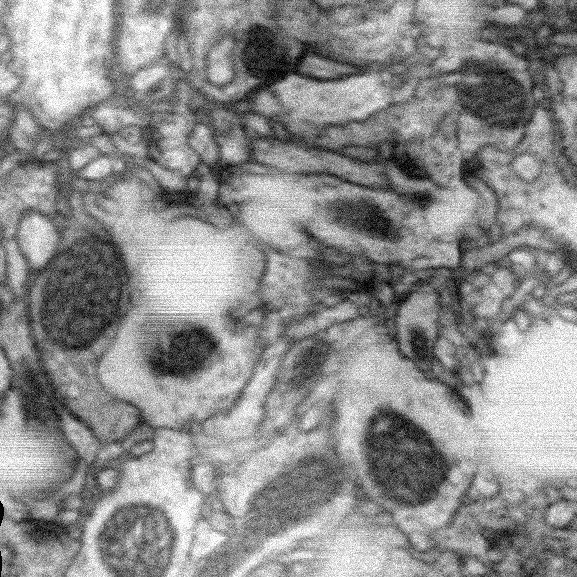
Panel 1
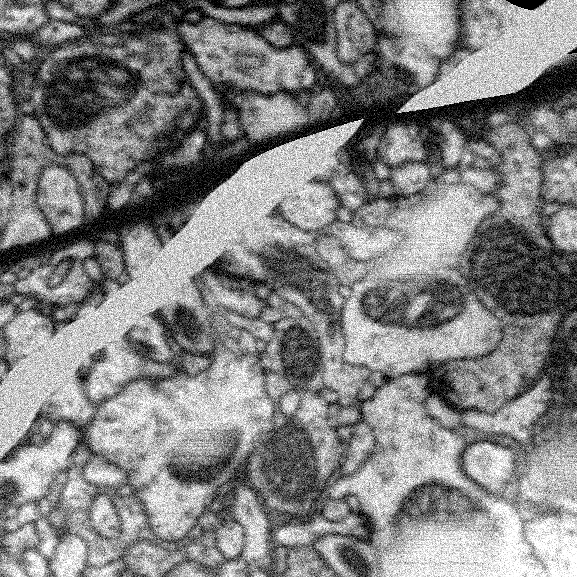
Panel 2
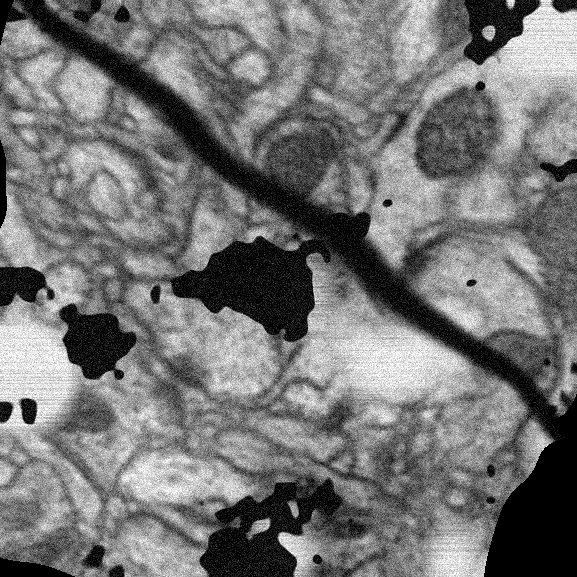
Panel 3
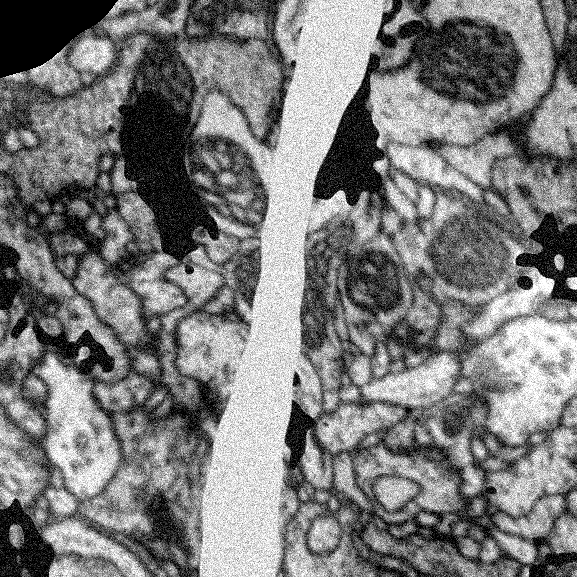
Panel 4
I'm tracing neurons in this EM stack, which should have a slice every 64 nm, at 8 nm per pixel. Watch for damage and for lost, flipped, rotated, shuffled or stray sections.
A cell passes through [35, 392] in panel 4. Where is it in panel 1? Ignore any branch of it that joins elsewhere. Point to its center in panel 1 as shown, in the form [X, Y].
[311, 65]

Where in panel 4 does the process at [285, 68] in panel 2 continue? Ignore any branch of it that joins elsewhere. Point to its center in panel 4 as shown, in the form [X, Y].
[79, 441]

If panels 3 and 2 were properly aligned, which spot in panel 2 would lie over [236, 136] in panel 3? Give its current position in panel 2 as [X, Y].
[232, 466]

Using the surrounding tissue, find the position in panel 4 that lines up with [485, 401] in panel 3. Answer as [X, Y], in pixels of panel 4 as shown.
[100, 135]

